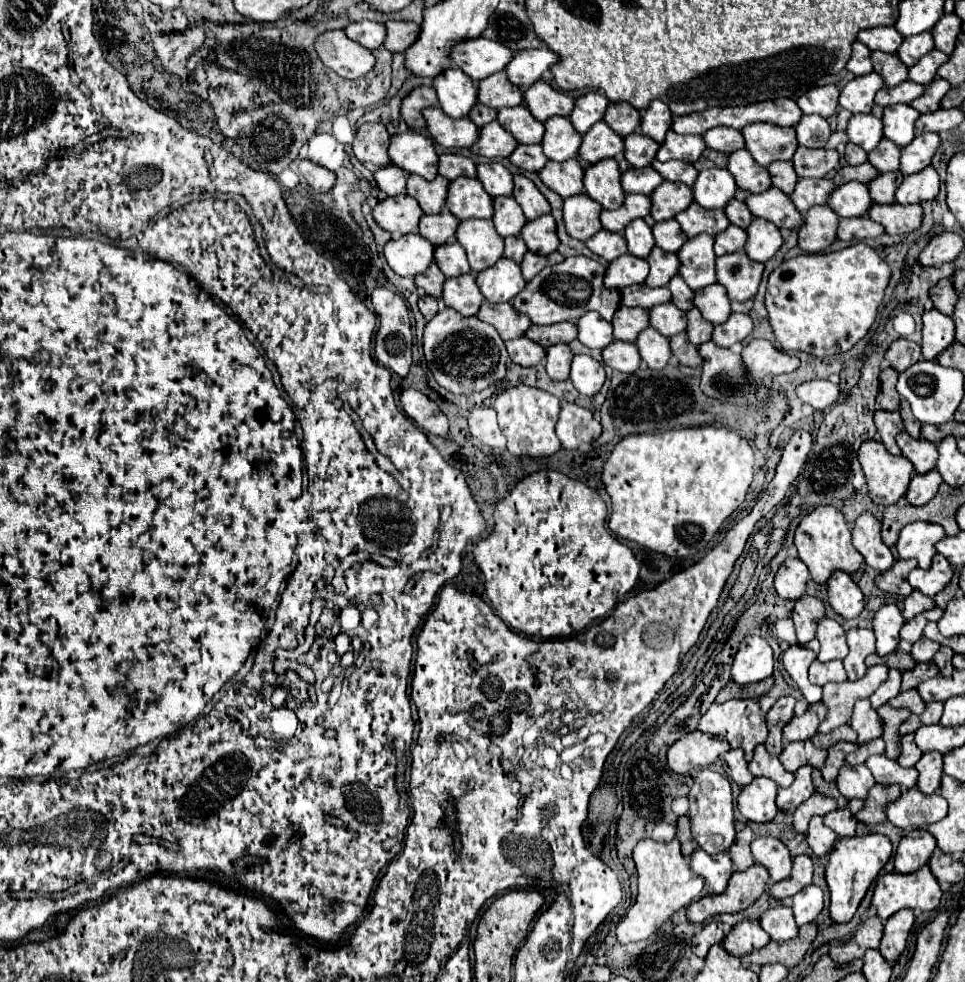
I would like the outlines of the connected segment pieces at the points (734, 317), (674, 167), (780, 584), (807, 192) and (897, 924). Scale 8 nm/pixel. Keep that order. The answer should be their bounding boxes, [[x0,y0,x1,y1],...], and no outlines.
[[712,313,752,347],[652,159,696,187],[774,559,808,601],[790,179,834,213],[880,909,914,961]]

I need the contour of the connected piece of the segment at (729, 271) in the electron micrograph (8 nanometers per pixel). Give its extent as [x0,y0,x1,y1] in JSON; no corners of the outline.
[716,251,764,301]

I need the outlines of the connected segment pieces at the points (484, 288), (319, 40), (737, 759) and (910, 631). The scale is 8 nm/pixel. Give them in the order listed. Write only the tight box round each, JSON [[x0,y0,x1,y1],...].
[[476,257,526,303],[314,29,374,79],[722,749,754,787],[900,607,942,643]]

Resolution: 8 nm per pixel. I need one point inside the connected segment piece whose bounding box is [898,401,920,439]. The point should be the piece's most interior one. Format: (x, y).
(911, 426)

